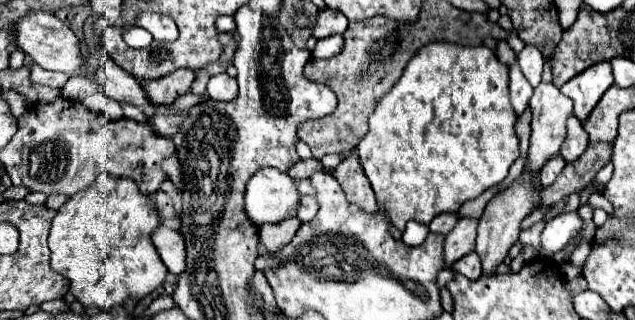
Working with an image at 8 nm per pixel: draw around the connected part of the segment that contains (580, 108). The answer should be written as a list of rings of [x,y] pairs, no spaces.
[[[600,62],[584,70],[580,76],[574,76],[560,90],[564,96],[574,100],[574,116],[582,122],[588,118],[592,108],[598,104],[602,94],[614,84],[610,62]]]

